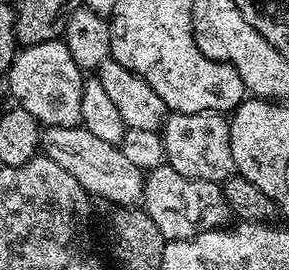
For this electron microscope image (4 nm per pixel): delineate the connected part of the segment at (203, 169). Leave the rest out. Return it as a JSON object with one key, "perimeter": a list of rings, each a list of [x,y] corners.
{"perimeter":[[[207,110],[197,114],[169,113],[165,117],[162,135],[167,165],[187,178],[201,178],[223,184],[236,174],[234,152],[230,152],[229,119],[223,113]]]}

